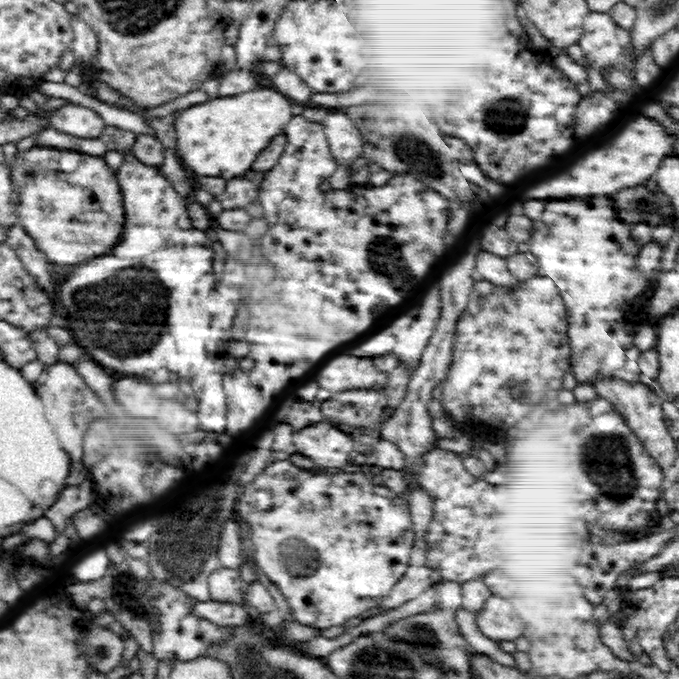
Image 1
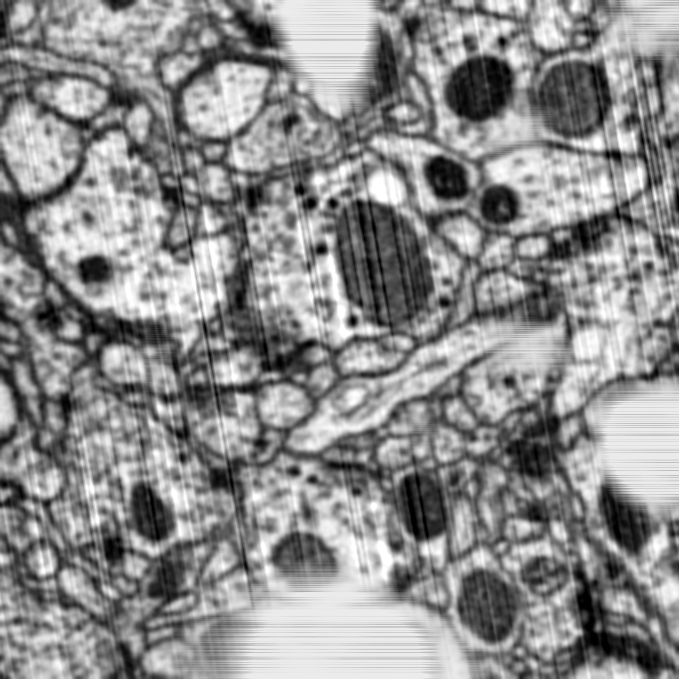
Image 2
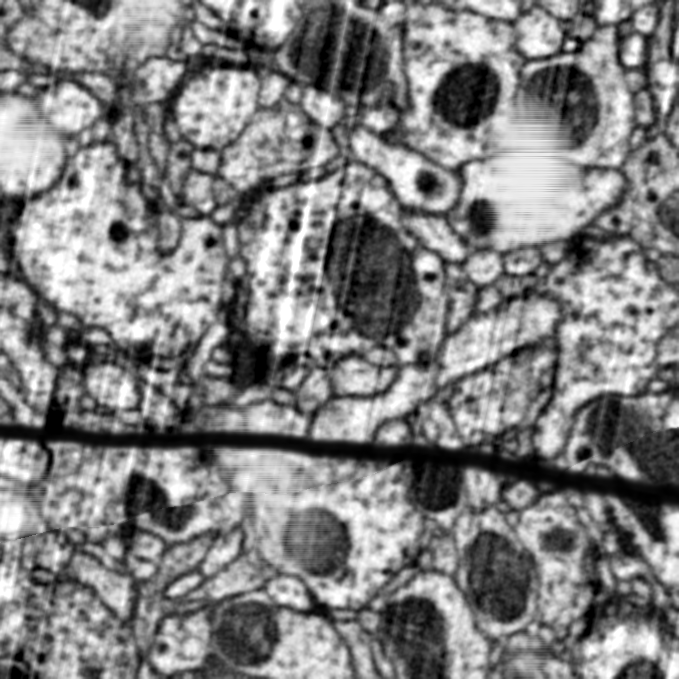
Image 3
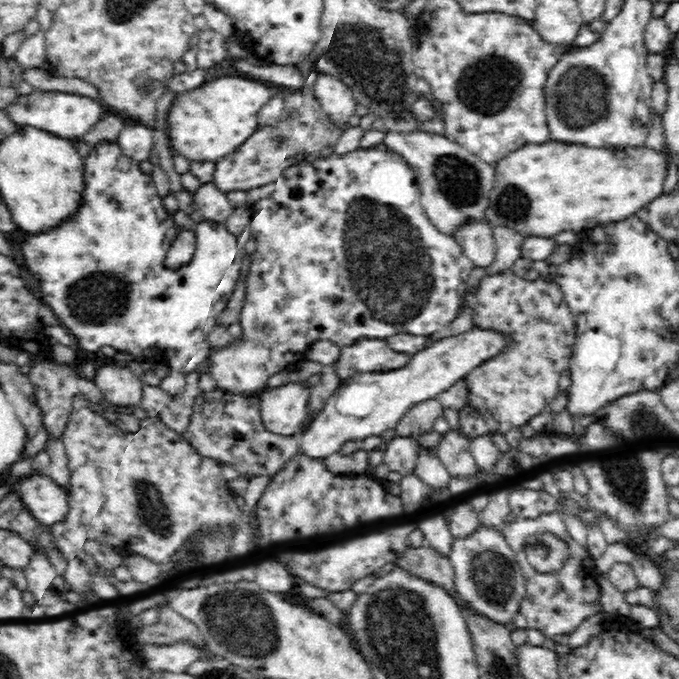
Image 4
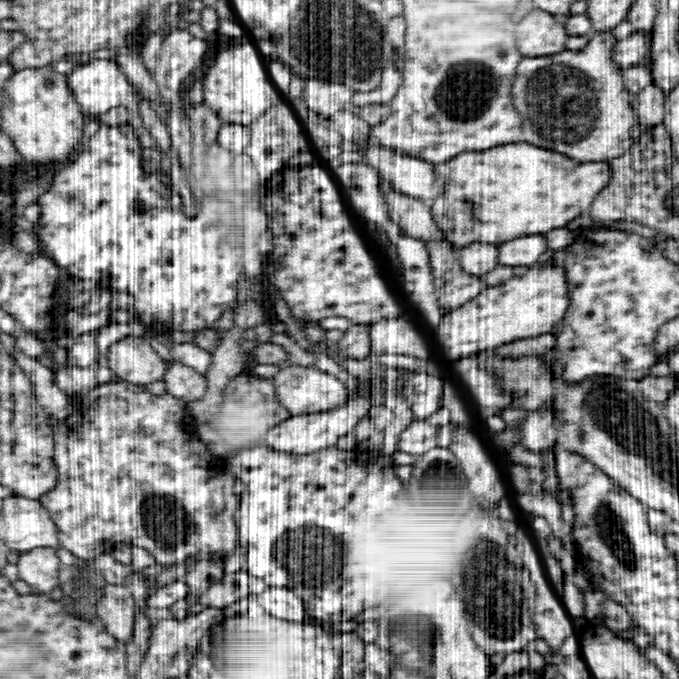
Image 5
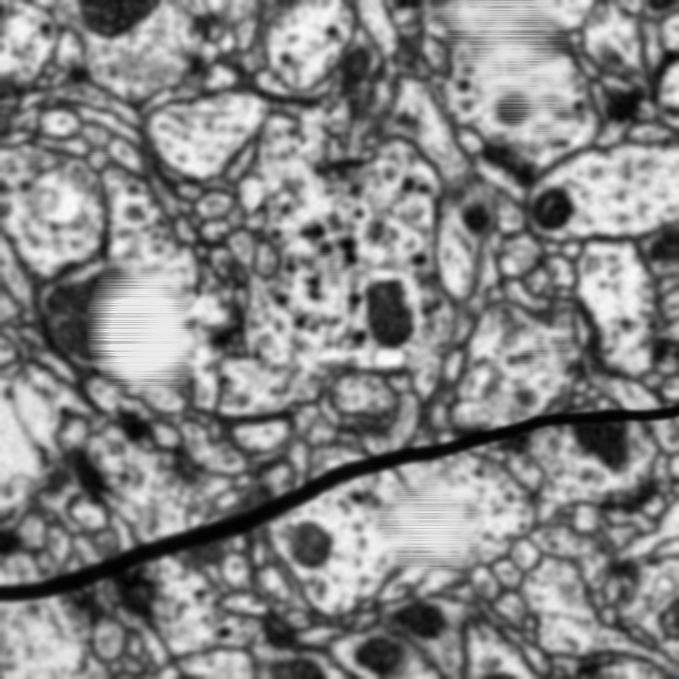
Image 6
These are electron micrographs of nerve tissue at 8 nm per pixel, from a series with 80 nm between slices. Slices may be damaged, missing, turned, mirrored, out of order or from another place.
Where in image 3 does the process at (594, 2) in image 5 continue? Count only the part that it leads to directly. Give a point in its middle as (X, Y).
(612, 6)

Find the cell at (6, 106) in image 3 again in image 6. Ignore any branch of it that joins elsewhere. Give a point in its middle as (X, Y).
(56, 219)

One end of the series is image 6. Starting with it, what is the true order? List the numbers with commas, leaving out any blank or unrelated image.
6, 1, 4, 2, 3, 5

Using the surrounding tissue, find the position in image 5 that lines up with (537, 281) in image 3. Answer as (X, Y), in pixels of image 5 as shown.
(534, 271)

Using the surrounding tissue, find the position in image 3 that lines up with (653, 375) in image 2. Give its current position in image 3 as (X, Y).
(640, 396)

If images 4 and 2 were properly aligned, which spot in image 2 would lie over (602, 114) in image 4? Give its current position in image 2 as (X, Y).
(595, 118)

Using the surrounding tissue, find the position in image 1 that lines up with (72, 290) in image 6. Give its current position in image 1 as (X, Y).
(96, 294)

